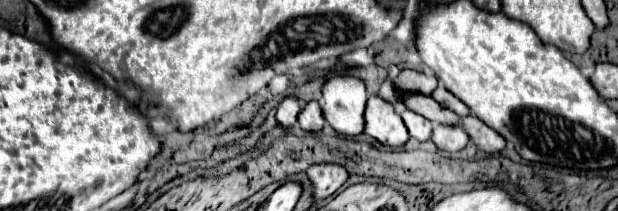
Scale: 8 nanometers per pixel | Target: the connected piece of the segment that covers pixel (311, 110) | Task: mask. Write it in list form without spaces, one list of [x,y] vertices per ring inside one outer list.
[[[310,101],[298,115],[298,123],[304,131],[312,133],[312,131],[320,131],[324,127],[324,117],[322,117],[322,109],[316,101]]]

